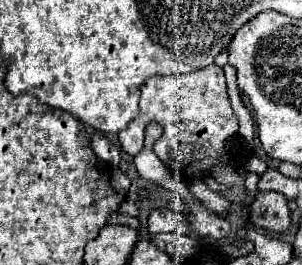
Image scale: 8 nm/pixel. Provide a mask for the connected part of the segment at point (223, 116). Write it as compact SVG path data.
M219 65L203 67L189 75L179 77L149 77L141 85L139 113L123 133L119 133L119 143L129 155L137 155L143 149L145 131L149 123L159 123L163 135L155 141L153 151L159 159L169 165L169 171L178 179L203 179L219 161L229 155L239 161L247 151L237 147L229 153L225 149L225 139L237 135L237 117L231 111L231 101L227 95L225 73Z

